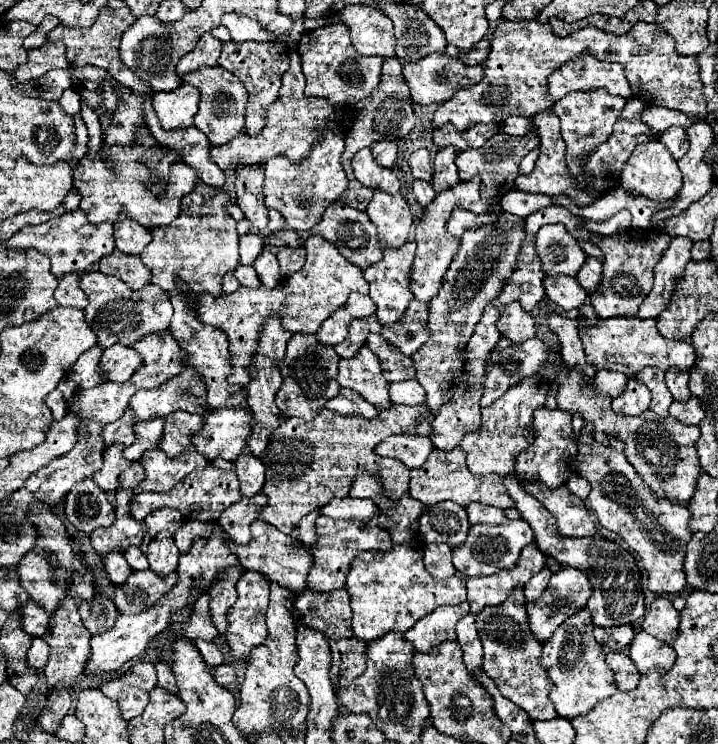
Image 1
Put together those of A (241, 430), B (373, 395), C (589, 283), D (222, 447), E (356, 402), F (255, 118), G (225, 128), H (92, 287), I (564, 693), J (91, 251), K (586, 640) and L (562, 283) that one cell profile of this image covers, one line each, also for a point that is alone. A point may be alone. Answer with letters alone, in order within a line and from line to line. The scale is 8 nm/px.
A D
B
C
E
F
G
H
I K
J
L

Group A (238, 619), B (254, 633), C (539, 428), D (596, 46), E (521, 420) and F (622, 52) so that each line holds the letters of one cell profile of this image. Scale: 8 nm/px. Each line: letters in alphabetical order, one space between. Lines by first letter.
A B
C
D F
E

